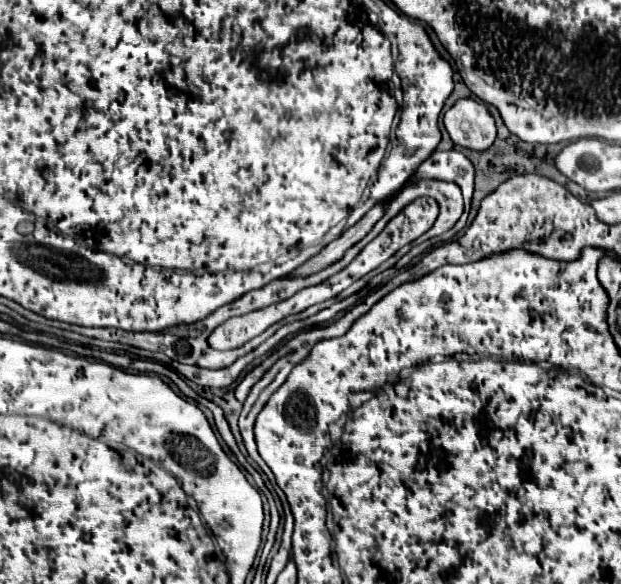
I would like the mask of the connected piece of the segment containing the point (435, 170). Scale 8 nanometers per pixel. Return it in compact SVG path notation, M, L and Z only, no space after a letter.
M435 151L425 163L417 167L413 177L405 185L413 183L415 179L453 181L461 187L465 203L467 203L465 207L469 207L471 197L473 197L473 175L475 175L475 169L465 155L457 151Z

